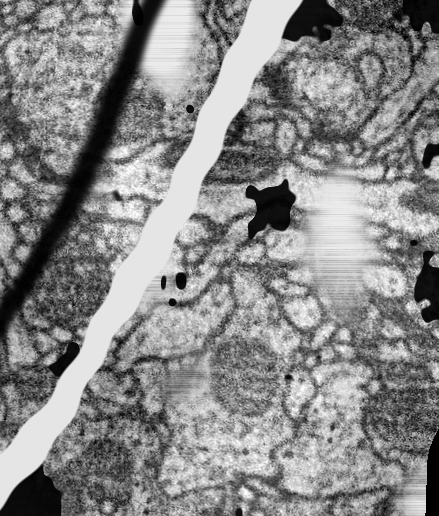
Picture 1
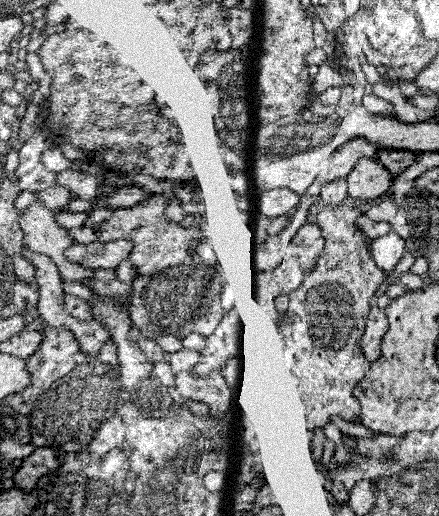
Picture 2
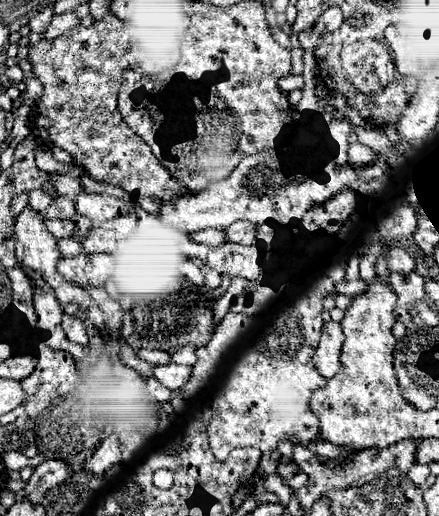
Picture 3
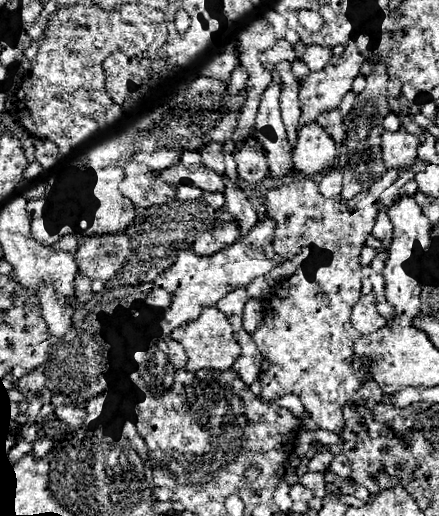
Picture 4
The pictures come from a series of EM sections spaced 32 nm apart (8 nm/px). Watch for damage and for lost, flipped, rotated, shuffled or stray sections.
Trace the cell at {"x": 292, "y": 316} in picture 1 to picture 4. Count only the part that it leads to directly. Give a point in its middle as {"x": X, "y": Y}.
{"x": 383, "y": 229}

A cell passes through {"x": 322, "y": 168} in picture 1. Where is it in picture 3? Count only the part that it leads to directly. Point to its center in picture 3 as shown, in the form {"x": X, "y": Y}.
{"x": 358, "y": 154}

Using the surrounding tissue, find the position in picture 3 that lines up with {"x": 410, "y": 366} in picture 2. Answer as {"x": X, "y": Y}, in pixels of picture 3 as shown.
{"x": 371, "y": 379}

